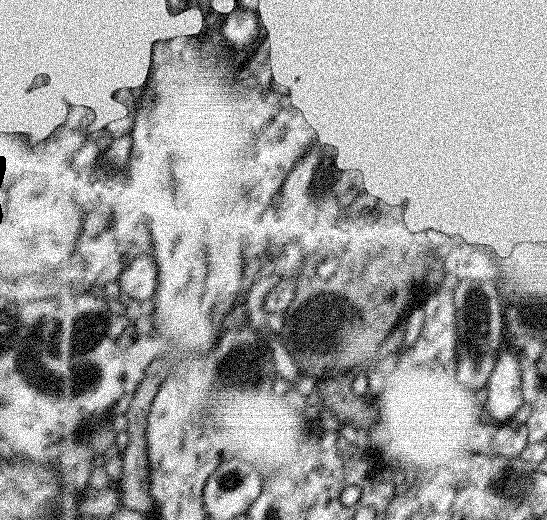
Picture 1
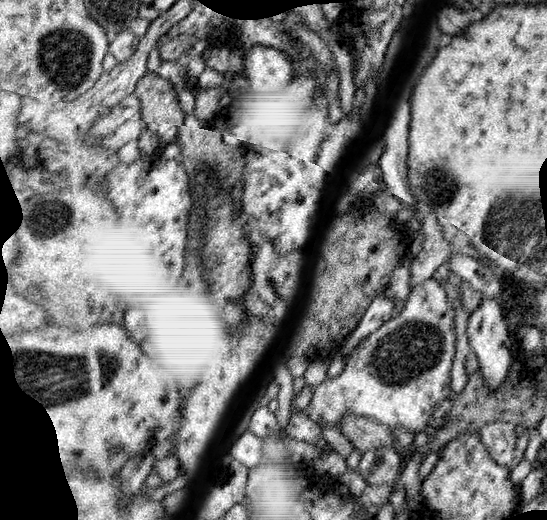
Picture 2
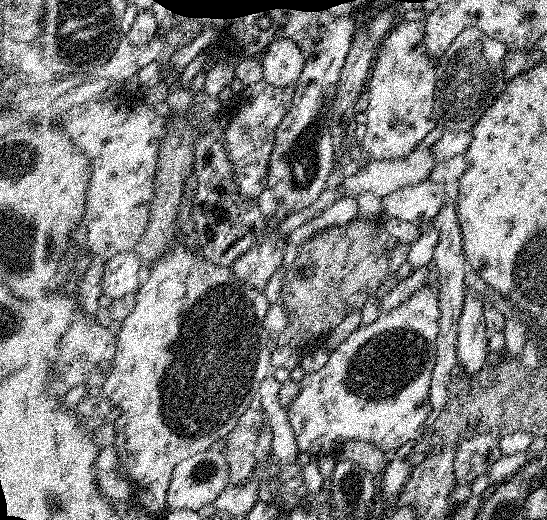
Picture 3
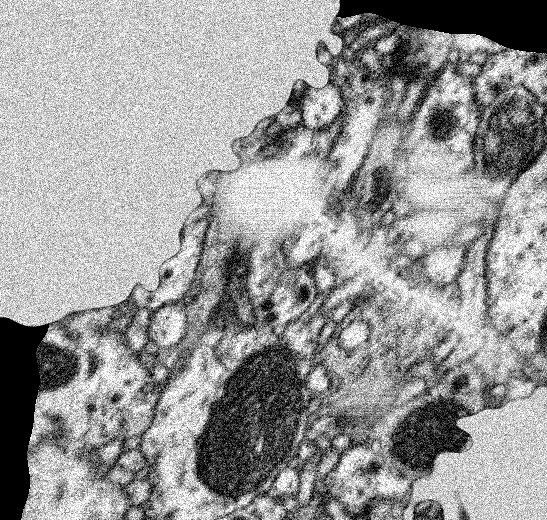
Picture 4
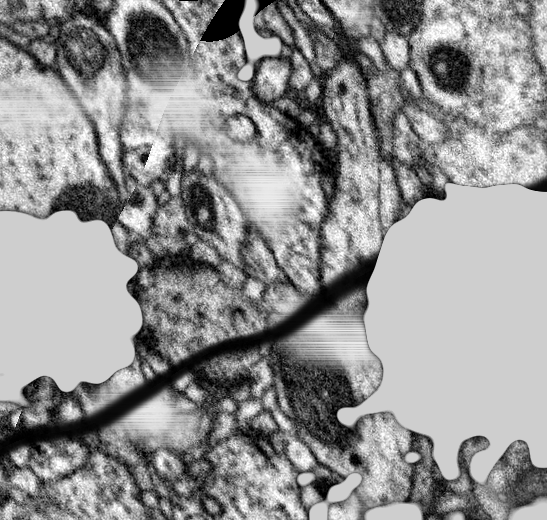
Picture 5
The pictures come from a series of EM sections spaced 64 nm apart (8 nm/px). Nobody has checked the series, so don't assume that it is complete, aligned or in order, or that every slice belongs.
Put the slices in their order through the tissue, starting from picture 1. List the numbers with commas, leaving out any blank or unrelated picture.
1, 5, 2, 4, 3

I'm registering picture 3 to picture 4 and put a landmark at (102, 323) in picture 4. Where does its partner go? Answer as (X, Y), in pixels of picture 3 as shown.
(54, 274)

